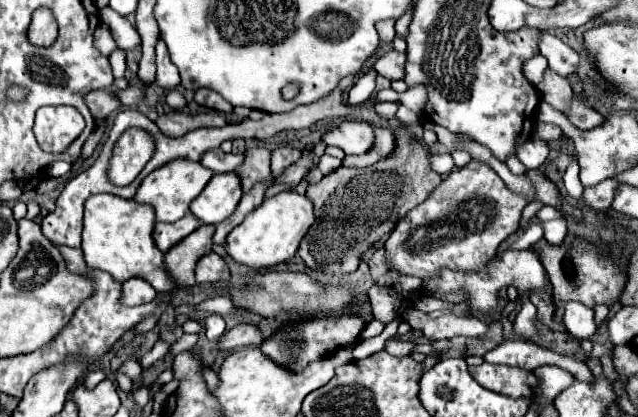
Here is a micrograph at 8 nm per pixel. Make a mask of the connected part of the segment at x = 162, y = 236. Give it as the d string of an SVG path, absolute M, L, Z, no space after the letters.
M187 213L181 221L175 221L175 223L157 223L155 225L155 243L163 253L167 253L171 249L171 245L185 239L197 227L201 227L201 221L193 213Z

